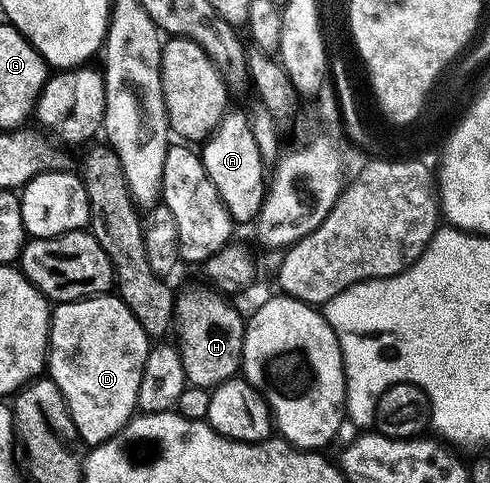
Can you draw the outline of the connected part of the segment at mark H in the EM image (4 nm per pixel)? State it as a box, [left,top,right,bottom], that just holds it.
[173,288,246,390]

